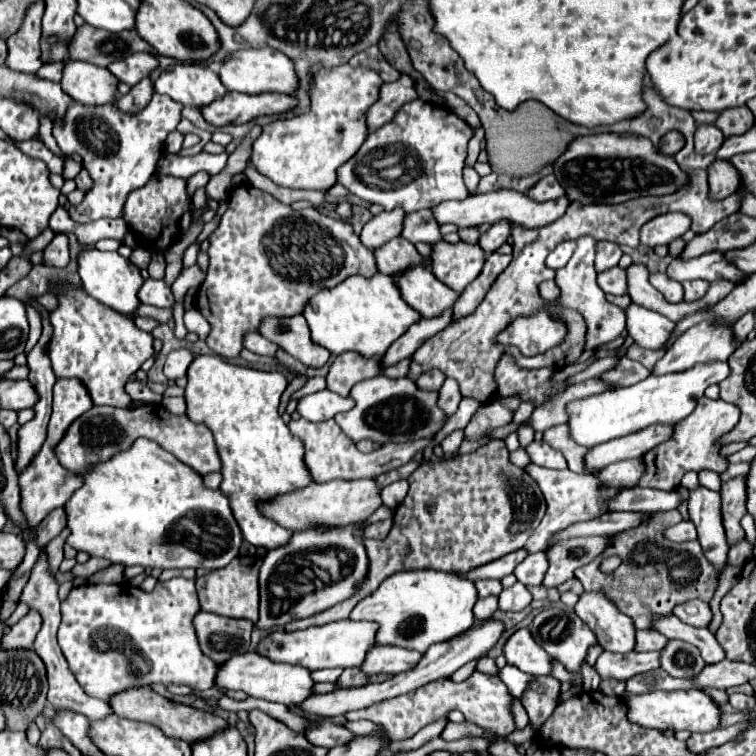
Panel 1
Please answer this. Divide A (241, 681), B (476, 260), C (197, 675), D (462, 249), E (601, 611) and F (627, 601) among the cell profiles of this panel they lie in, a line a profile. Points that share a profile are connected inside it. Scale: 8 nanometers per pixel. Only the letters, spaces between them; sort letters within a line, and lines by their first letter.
A
B D
C
E
F

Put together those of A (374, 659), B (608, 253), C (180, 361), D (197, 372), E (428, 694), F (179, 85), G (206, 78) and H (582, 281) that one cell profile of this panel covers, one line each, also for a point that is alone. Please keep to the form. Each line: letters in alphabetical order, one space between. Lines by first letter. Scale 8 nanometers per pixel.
A
B
C
D
E
F G
H

